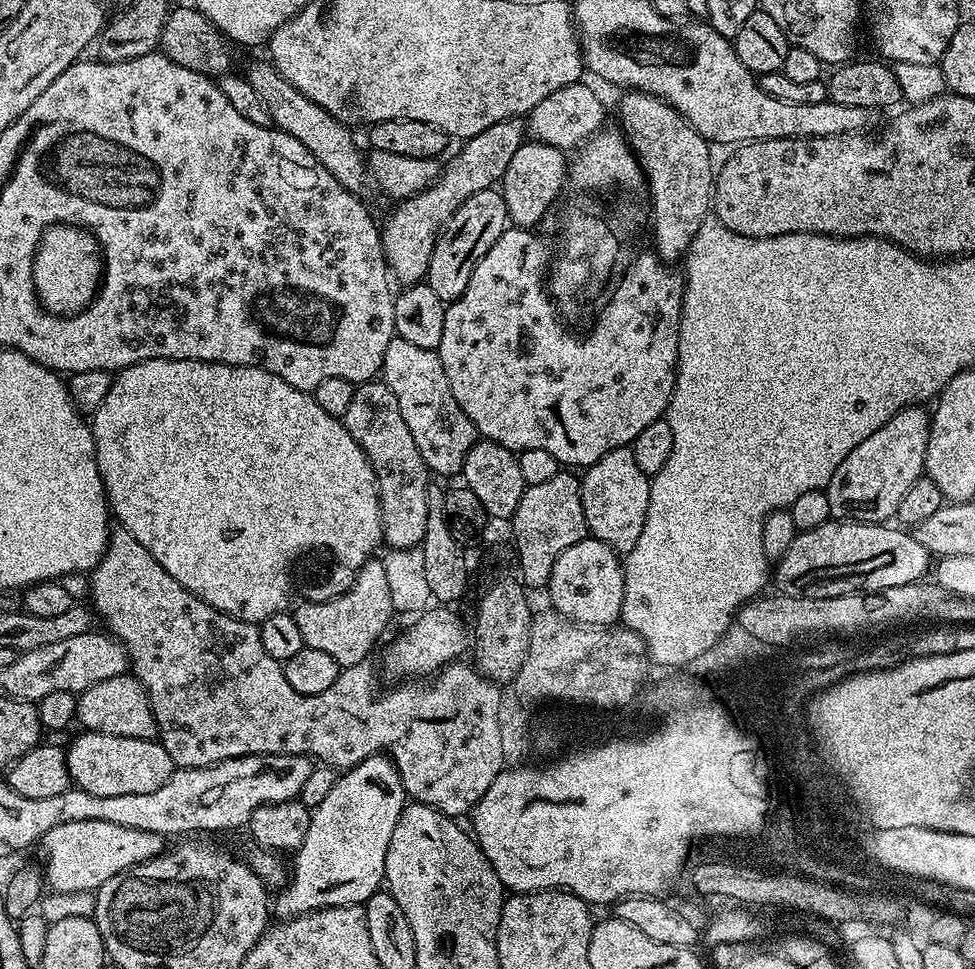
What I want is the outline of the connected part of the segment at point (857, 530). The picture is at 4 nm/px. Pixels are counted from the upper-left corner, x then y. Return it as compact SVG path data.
M833 518L822 526L814 526L814 530L797 531L786 554L775 561L774 584L776 580L780 587L777 589L794 598L834 598L859 592L871 594L923 581L933 564L932 553L918 542L916 535L903 527Z

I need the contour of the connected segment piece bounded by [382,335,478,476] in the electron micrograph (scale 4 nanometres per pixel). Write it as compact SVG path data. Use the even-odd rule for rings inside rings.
M395 335L390 346L386 346L382 379L398 398L398 410L402 410L406 426L410 426L410 435L414 437L418 454L422 454L429 473L436 475L437 472L440 476L463 473L466 454L478 443L478 433L474 422L466 418L462 406L454 402L454 394L450 394L450 382L446 382L439 351L413 346Z

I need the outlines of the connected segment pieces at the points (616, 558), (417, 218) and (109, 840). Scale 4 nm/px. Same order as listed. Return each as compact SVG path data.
M586 538L582 542L574 542L558 554L558 562L554 562L554 570L548 579L546 595L552 599L551 607L566 618L577 620L590 626L606 626L620 620L622 610L622 594L624 593L624 565L621 557L606 542Z
M513 118L511 120L503 120L494 126L490 126L490 130L482 130L482 134L474 134L472 139L463 141L461 152L456 152L452 157L447 157L448 165L445 163L440 169L440 175L436 181L426 190L422 190L418 194L414 194L399 201L395 205L396 208L388 217L385 218L384 224L380 228L380 241L384 247L384 258L388 261L388 270L393 281L401 280L401 285L421 283L427 277L428 267L430 266L430 254L434 250L434 242L436 235L443 228L445 222L452 217L454 210L458 210L458 206L462 206L462 202L466 202L466 198L470 198L470 194L478 194L478 190L486 190L487 188L496 188L501 178L506 174L506 166L510 162L510 157L518 151L518 146L525 143L526 140L526 124L523 119Z
M66 822L45 834L42 847L42 871L51 891L95 893L114 874L160 855L165 851L166 840L150 830L130 830L115 822Z

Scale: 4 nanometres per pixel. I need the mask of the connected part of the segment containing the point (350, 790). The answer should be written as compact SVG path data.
M387 755L367 756L361 764L355 764L353 768L337 775L334 786L330 786L330 794L326 794L326 798L322 798L322 802L311 809L310 830L306 830L302 846L294 853L296 865L291 865L288 883L275 893L271 901L271 915L277 921L283 922L307 912L316 912L320 908L347 904L362 906L375 892L381 891L390 834L394 834L394 826L398 826L398 818L405 803L406 793L402 778Z

